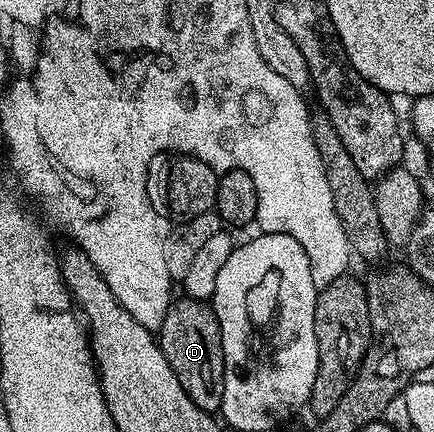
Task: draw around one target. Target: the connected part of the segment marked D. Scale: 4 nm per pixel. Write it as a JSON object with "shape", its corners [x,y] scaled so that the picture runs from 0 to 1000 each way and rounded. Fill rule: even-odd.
{"shape":[[[417,688],[417,694],[392,699],[380,718],[376,752],[366,759],[366,801],[385,826],[412,891],[459,938],[459,947],[484,956],[507,954],[514,928],[514,863],[518,829],[509,796],[505,743],[479,699]]]}

